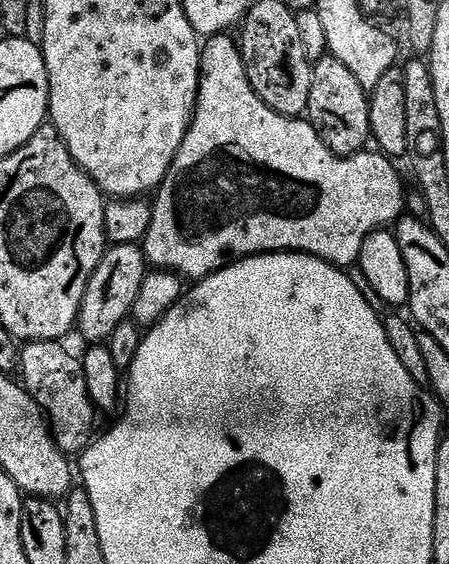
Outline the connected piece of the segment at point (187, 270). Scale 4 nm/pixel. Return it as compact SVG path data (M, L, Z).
M222 33L211 35L204 40L201 48L201 84L197 90L197 109L193 113L193 124L189 132L183 137L183 145L179 145L179 153L169 167L165 180L155 192L152 200L153 216L150 227L143 240L145 258L150 268L161 273L172 273L181 276L182 280L200 281L208 275L230 267L240 259L247 259L251 255L266 253L300 253L314 255L325 263L334 267L349 269L358 262L360 250L369 234L378 229L388 228L402 218L407 207L407 187L401 184L401 175L397 172L398 164L389 156L380 153L372 155L369 149L360 151L357 155L336 155L319 137L313 124L301 117L290 117L275 113L263 100L257 96L255 89L251 89L251 81L247 81L247 69L241 60L241 48L232 34Z

